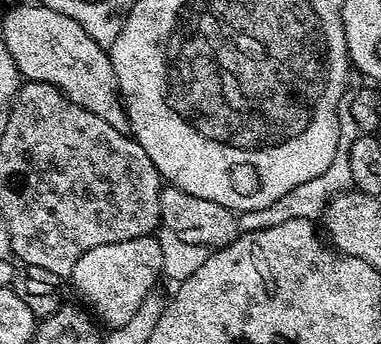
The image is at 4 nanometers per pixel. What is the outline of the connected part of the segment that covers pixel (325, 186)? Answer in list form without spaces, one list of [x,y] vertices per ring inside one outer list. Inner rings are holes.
[[[346,96],[340,101],[338,112],[339,120],[342,124],[338,128],[337,151],[334,152],[334,157],[330,162],[329,168],[326,168],[326,171],[322,172],[322,175],[316,176],[314,180],[308,180],[306,183],[298,185],[293,191],[286,193],[286,195],[266,208],[241,211],[237,215],[237,229],[241,233],[246,231],[264,231],[266,228],[272,228],[277,224],[284,224],[287,220],[292,219],[317,219],[323,213],[333,196],[343,194],[353,187],[352,177],[350,176],[349,152],[352,143],[360,137],[361,132],[357,128],[355,120],[353,120],[350,106],[350,97]]]

